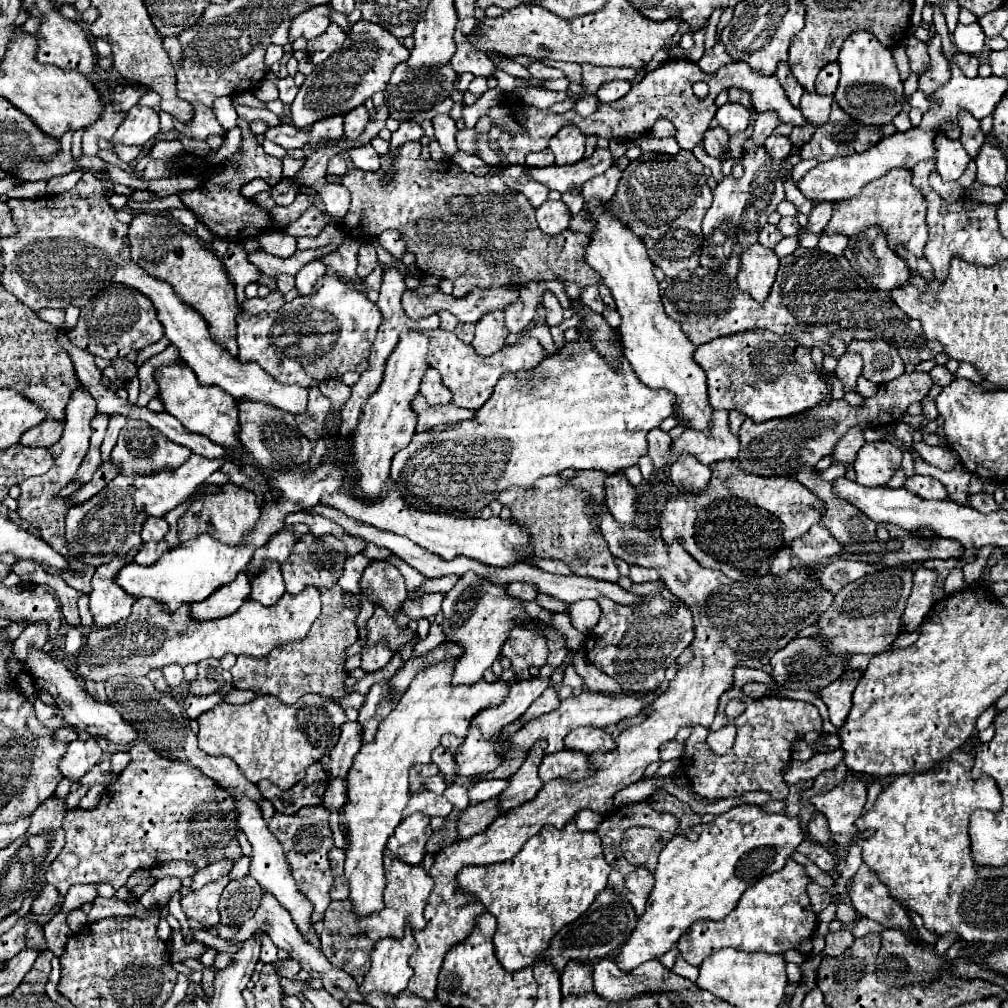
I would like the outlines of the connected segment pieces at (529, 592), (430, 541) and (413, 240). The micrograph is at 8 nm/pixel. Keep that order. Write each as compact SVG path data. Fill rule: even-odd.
M512 582L506 588L508 588L508 594L512 594L512 598L518 598L518 600L534 600L538 592L534 586L522 584L522 582Z
M336 492L336 494L326 494L320 498L322 504L332 506L346 516L366 522L370 526L376 526L380 530L390 530L394 534L406 536L418 546L426 548L428 552L434 552L442 558L454 558L458 554L464 554L468 558L480 560L488 566L510 566L514 562L520 562L522 558L532 554L532 548L528 544L528 532L522 530L514 520L502 520L502 518L454 518L454 516L442 516L434 512L422 512L416 508L408 508L398 492L388 492L384 494L382 500L378 502L362 502L354 496Z
M406 142L397 154L380 156L381 168L376 172L348 170L344 176L326 176L328 182L342 184L352 194L352 206L340 220L344 234L356 240L372 240L384 230L398 230L406 240L406 250L416 254L420 272L454 282L452 296L464 296L472 288L524 286L532 280L562 278L570 300L574 300L584 286L600 284L600 278L584 260L588 234L570 230L558 236L544 234L536 224L530 202L520 192L506 188L498 176L474 176L458 164L452 166L450 160L422 160L420 142ZM456 194L472 196L472 202L460 214L452 214L444 206ZM498 252L516 254L504 266L488 266L498 262Z

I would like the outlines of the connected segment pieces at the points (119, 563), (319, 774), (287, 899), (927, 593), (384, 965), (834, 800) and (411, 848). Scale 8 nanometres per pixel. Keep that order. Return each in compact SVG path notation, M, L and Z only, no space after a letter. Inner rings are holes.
M138 548L132 550L132 554L126 560L114 558L108 564L102 564L96 568L94 576L92 576L92 592L90 592L90 612L94 616L94 624L98 628L104 626L112 626L122 618L128 618L132 604L136 602L134 596L124 594L124 590L120 586L116 586L112 582L112 578L116 576L116 572L132 562L132 556L138 552Z
M318 762L306 770L304 780L300 780L296 786L292 786L286 792L268 780L258 782L258 788L264 794L264 798L270 800L280 814L294 814L302 806L322 804L322 796L324 796L326 786L328 786L326 772Z
M238 796L234 798L236 802L236 812L238 812L238 828L244 830L244 834L248 836L250 844L252 844L252 864L250 864L250 876L268 892L272 892L276 896L276 900L292 914L294 924L298 926L298 930L306 936L306 940L314 946L320 946L320 938L310 922L310 914L312 914L312 904L306 900L306 896L298 890L294 878L290 876L290 866L284 860L284 850L280 846L280 842L274 838L274 834L268 830L266 822L262 820L262 812L260 806L256 806L256 802L252 802L246 796Z
M918 568L914 572L914 586L912 586L912 594L908 598L906 610L902 614L906 628L910 632L916 630L916 626L924 620L924 616L928 614L928 610L934 604L934 590L936 590L936 580L938 580L938 572L936 570L928 570L928 568Z
M406 930L402 940L382 938L372 948L372 968L364 976L360 994L370 994L374 990L386 990L386 994L398 994L406 990L412 976L408 958L414 954L416 942L412 932Z
M844 782L834 786L824 794L814 794L810 798L812 806L826 816L832 840L840 846L848 846L856 838L854 820L862 816L866 804L864 782Z
M416 812L404 818L388 840L386 850L410 866L418 866L424 860L424 846L428 842L430 818Z

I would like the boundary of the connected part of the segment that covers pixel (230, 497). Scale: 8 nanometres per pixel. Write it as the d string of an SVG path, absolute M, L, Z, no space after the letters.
M226 482L220 494L198 498L190 506L190 510L178 520L178 540L188 542L192 538L198 538L200 534L210 534L212 538L218 538L224 544L240 546L248 530L252 530L252 526L256 526L258 520L260 520L260 508L256 504L256 496L240 486Z

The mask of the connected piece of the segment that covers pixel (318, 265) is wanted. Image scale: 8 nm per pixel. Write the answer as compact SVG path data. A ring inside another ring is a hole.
M318 260L308 262L308 264L296 274L296 290L300 292L300 296L312 296L316 282L318 282L324 274L326 274L326 268L324 268L322 262L318 262Z

